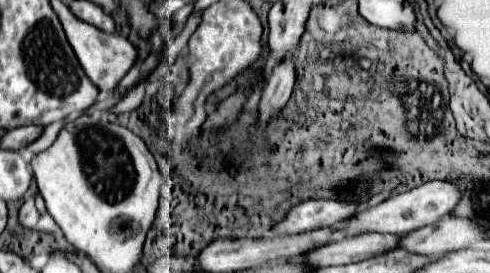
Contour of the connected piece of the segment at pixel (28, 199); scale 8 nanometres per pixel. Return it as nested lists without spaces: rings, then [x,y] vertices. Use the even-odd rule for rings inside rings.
[[[29,188],[27,194],[25,194],[25,202],[23,202],[21,210],[19,210],[19,222],[21,222],[21,226],[27,228],[27,230],[35,228],[35,224],[37,224],[37,220],[39,220],[39,212],[37,212],[37,208],[35,208],[33,196],[35,196],[35,192]]]

